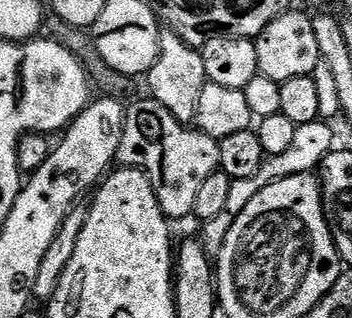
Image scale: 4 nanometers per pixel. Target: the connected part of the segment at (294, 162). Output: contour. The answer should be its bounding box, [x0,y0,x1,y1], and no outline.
[202,120,336,256]

